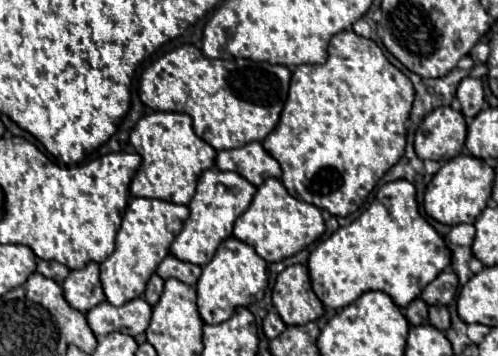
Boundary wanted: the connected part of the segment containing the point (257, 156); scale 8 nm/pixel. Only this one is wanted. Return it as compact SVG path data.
M250 142L242 148L218 152L216 168L238 172L254 186L260 186L264 182L264 178L268 178L268 176L272 176L272 178L282 176L280 164L264 150L264 146L260 142Z

